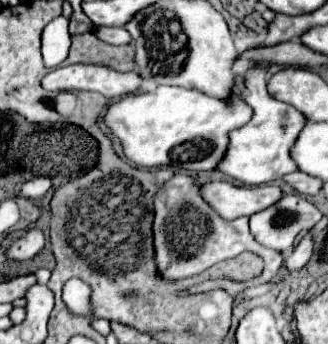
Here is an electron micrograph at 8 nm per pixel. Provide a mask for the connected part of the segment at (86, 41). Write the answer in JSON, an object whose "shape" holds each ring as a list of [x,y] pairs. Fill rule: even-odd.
{"shape":[[[93,32],[71,36],[67,64],[99,64],[119,72],[135,70],[135,46],[111,46]]]}

